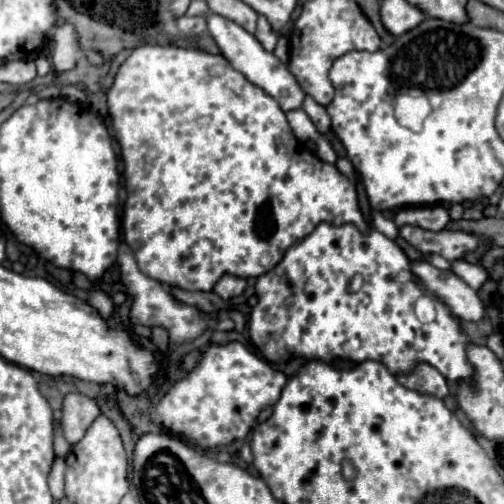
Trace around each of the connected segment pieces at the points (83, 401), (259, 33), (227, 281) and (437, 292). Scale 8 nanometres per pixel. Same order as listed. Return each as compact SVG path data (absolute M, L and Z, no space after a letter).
M68 394L64 398L64 408L62 408L62 426L66 440L70 444L80 442L84 432L98 414L100 410L92 398L84 394Z
M264 16L258 18L258 30L256 30L256 40L264 46L264 50L272 52L276 48L278 42L278 34L272 30L272 26L268 24L268 20Z
M230 274L222 276L214 286L214 292L218 296L240 296L244 290L246 290L246 280Z
M412 262L412 272L460 320L480 322L484 318L484 304L476 290L472 290L462 278L458 278L450 270L438 270L428 262Z

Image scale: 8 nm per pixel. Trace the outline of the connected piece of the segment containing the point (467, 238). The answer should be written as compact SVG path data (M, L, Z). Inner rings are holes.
M404 226L400 230L402 238L408 240L412 246L416 246L424 254L440 254L446 260L462 260L468 252L476 250L478 236L460 232L460 230L422 230L416 226Z

